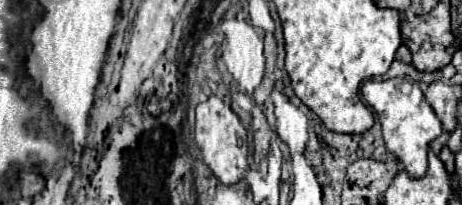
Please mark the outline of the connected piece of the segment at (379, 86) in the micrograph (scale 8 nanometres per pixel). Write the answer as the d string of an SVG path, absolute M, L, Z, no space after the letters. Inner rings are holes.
M391 78L391 80L367 80L361 88L361 94L369 106L377 112L383 126L383 140L389 152L393 152L403 164L405 170L413 178L421 178L427 174L427 150L429 144L443 132L441 120L433 114L431 104L425 100L419 84L411 82L411 92L405 94L399 86L407 82L407 78Z

